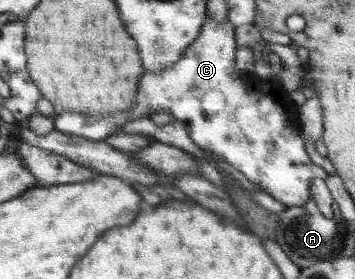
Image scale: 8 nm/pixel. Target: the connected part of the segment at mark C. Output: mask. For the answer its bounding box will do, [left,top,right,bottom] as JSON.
[53,17,329,207]

